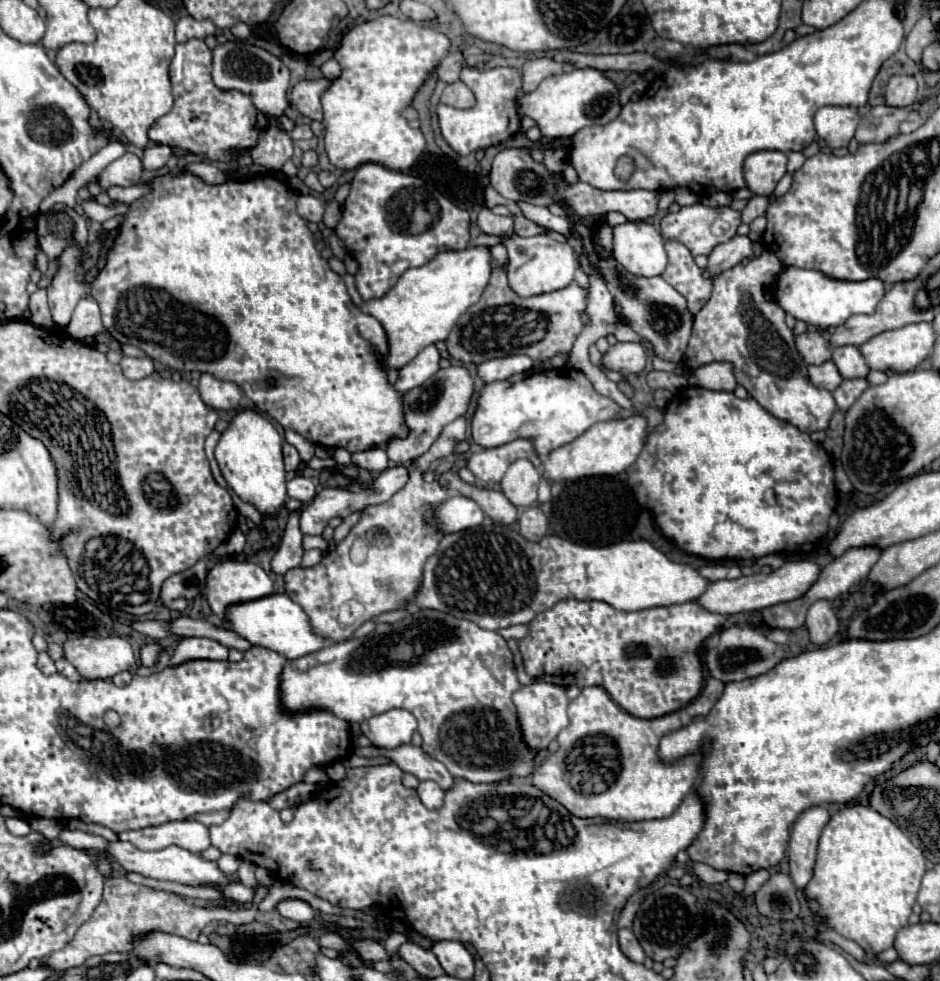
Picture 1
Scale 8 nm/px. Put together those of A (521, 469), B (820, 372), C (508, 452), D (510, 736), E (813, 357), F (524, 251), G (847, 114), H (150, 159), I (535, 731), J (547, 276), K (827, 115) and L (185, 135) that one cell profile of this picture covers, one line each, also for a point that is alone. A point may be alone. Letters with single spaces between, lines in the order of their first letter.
A
B
C
D
E
F J
G K
H
I
L

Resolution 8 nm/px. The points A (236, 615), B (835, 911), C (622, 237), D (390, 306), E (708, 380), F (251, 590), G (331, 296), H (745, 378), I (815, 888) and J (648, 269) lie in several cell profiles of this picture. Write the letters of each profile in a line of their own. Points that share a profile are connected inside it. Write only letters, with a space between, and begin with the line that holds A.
A
B I
C J
D
E
F
G
H

